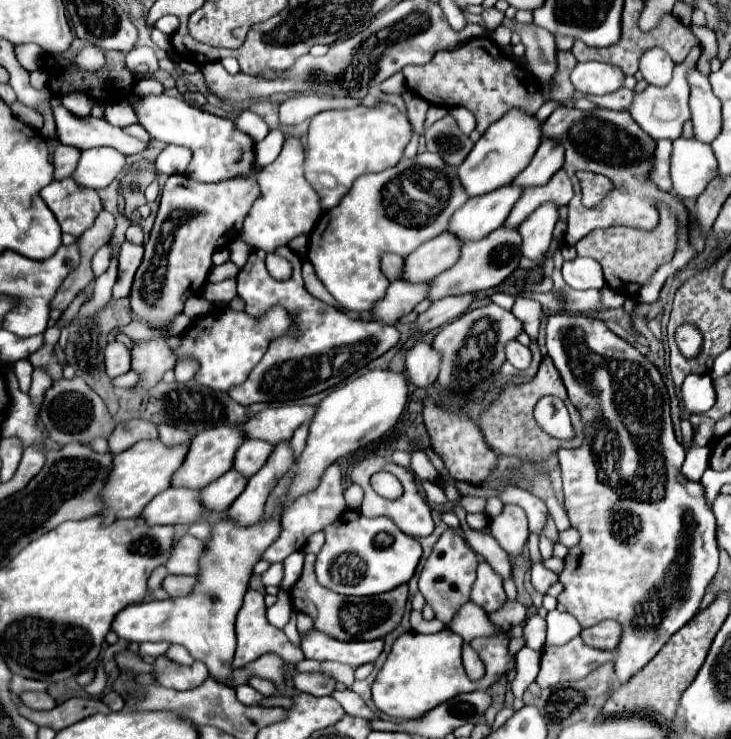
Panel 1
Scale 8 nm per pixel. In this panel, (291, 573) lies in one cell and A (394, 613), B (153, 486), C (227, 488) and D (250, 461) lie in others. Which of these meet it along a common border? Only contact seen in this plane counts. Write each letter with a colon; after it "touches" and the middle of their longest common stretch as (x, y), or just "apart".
A: touches (301, 573)
B: apart
C: apart
D: apart

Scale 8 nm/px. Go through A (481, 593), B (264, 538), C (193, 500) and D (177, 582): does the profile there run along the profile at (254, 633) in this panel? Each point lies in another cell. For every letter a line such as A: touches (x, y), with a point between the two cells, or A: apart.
A: apart
B: touches (235, 630)
C: apart
D: apart

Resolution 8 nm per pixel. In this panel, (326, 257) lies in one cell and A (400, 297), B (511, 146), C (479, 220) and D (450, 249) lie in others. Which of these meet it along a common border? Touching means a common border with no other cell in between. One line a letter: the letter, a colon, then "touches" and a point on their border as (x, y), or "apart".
A: touches (383, 297)
B: touches (461, 183)
C: touches (455, 211)
D: touches (425, 241)

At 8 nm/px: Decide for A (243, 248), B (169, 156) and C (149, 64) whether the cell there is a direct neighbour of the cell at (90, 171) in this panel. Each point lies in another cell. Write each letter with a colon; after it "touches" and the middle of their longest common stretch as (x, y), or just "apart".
A: apart
B: apart
C: apart

